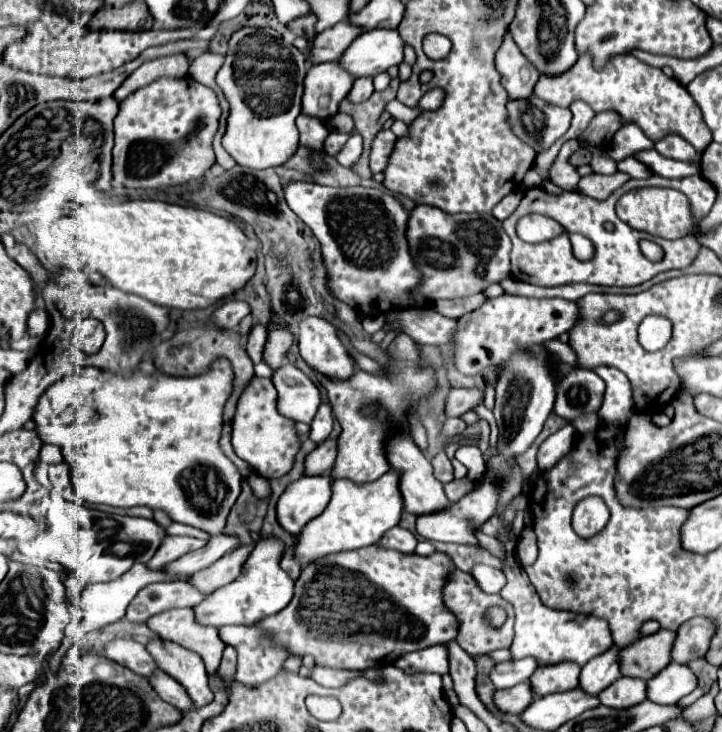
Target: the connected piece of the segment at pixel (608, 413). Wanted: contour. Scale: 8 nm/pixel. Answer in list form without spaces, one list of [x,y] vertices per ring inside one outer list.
[[[596,368],[596,374],[606,380],[604,404],[598,412],[600,424],[628,424],[634,412],[632,388],[628,378],[622,372],[616,372],[616,368]]]

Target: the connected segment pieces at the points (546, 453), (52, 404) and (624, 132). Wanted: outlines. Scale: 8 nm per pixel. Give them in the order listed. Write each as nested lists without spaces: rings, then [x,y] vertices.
[[[568,424],[562,430],[554,432],[550,438],[546,438],[546,442],[538,450],[538,466],[542,472],[554,468],[564,456],[570,454],[574,436],[578,436],[578,432],[572,424]]]
[[[216,358],[206,372],[196,376],[170,376],[160,370],[142,374],[114,374],[94,366],[80,368],[54,382],[40,396],[32,420],[42,442],[58,444],[72,470],[74,492],[90,504],[108,506],[148,506],[170,514],[174,522],[190,524],[220,534],[236,498],[242,476],[218,446],[222,432],[222,410],[234,388],[234,370],[226,358]]]
[[[628,124],[628,126],[618,130],[618,134],[614,136],[614,140],[612,140],[610,148],[608,148],[608,154],[616,162],[620,162],[622,158],[634,156],[634,154],[638,154],[642,150],[648,150],[648,148],[654,148],[654,142],[648,140],[638,126]]]

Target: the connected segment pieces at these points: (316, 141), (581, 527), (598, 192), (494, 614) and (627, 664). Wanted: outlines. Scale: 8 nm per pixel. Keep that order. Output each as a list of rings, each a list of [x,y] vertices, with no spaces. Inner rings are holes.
[[[300,114],[298,120],[296,120],[296,126],[298,126],[298,130],[300,130],[300,144],[302,144],[302,146],[310,146],[310,148],[314,148],[314,150],[322,150],[324,138],[326,138],[328,132],[330,132],[324,122]]]
[[[596,496],[584,498],[578,502],[574,516],[572,516],[574,532],[582,538],[590,538],[604,528],[604,524],[608,522],[608,516],[610,516],[610,512],[600,498],[596,498]]]
[[[616,172],[612,176],[604,176],[604,174],[588,174],[584,178],[580,178],[578,190],[596,198],[596,200],[604,200],[610,196],[610,192],[614,192],[620,184],[624,184],[624,180],[630,180],[628,174]]]
[[[495,606],[488,609],[488,612],[486,612],[486,618],[492,626],[499,628],[505,622],[507,615],[502,608]]]
[[[658,630],[622,648],[618,652],[620,674],[626,678],[650,680],[652,676],[656,676],[662,668],[670,664],[672,640],[674,640],[674,632]]]

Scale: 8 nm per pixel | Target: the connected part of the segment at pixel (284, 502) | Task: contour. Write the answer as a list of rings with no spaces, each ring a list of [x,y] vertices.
[[[302,476],[288,484],[276,506],[280,526],[292,536],[298,536],[302,528],[328,504],[332,494],[330,484],[328,476]]]

